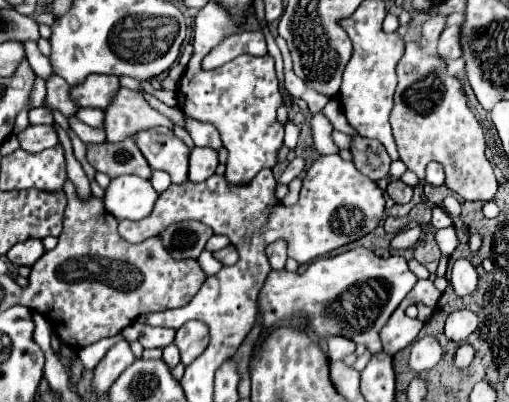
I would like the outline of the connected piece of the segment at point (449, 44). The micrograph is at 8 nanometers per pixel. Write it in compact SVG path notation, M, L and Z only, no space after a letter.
M449 26L443 30L439 44L437 44L437 56L443 60L455 60L461 56L459 48L459 26Z

